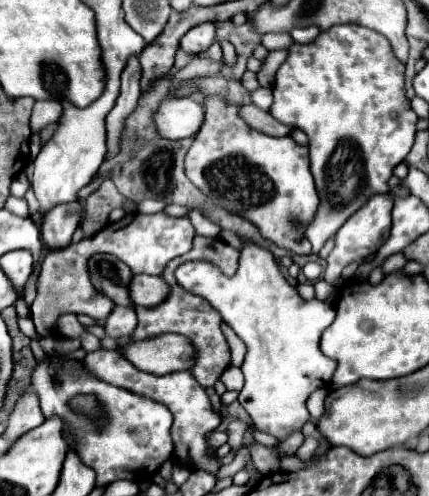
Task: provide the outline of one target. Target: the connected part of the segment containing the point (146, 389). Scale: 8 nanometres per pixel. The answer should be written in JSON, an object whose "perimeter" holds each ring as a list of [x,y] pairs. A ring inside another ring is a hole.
{"perimeter":[[[97,349],[93,353],[87,353],[83,363],[89,371],[93,371],[95,377],[99,377],[107,383],[123,387],[127,391],[133,391],[137,395],[149,397],[157,403],[163,403],[173,413],[173,427],[171,427],[173,459],[185,467],[193,467],[191,471],[201,469],[207,473],[217,473],[217,469],[221,467],[221,459],[217,457],[217,451],[209,447],[207,433],[211,433],[219,427],[221,413],[213,409],[205,389],[191,377],[189,371],[175,371],[173,375],[159,375],[157,377],[153,373],[145,373],[145,371],[137,369],[121,353],[109,351],[109,349]]]}

